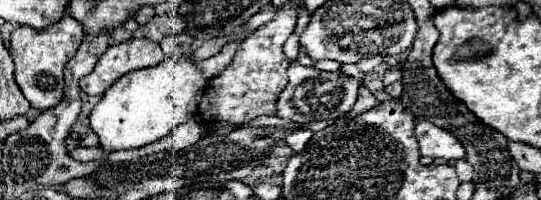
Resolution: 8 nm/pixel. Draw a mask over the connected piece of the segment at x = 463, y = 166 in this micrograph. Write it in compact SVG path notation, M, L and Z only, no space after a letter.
M466 159L456 161L454 167L456 167L456 173L458 173L460 181L472 181L474 179L474 169L472 169L472 165Z

